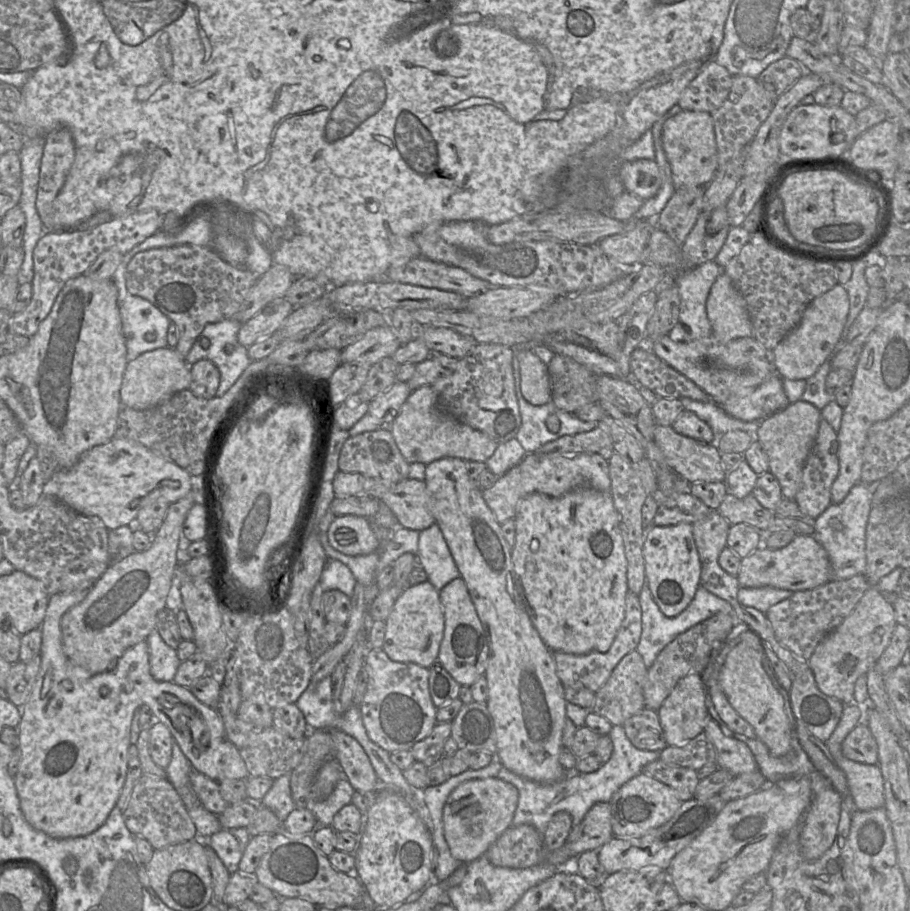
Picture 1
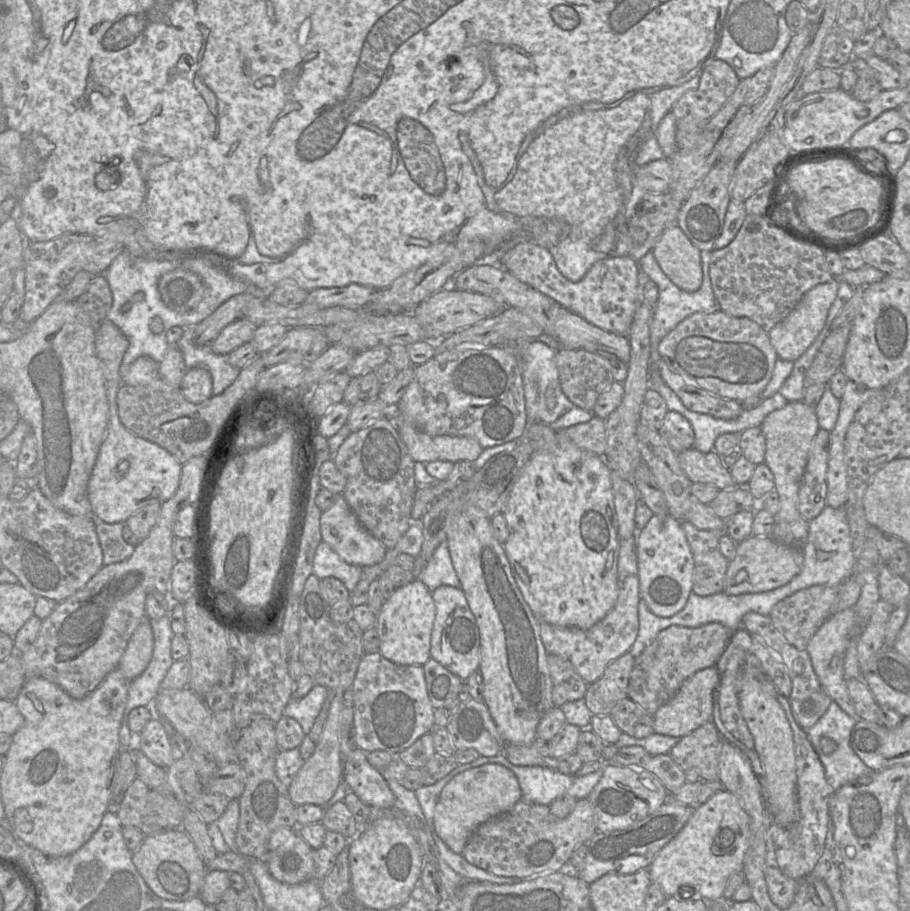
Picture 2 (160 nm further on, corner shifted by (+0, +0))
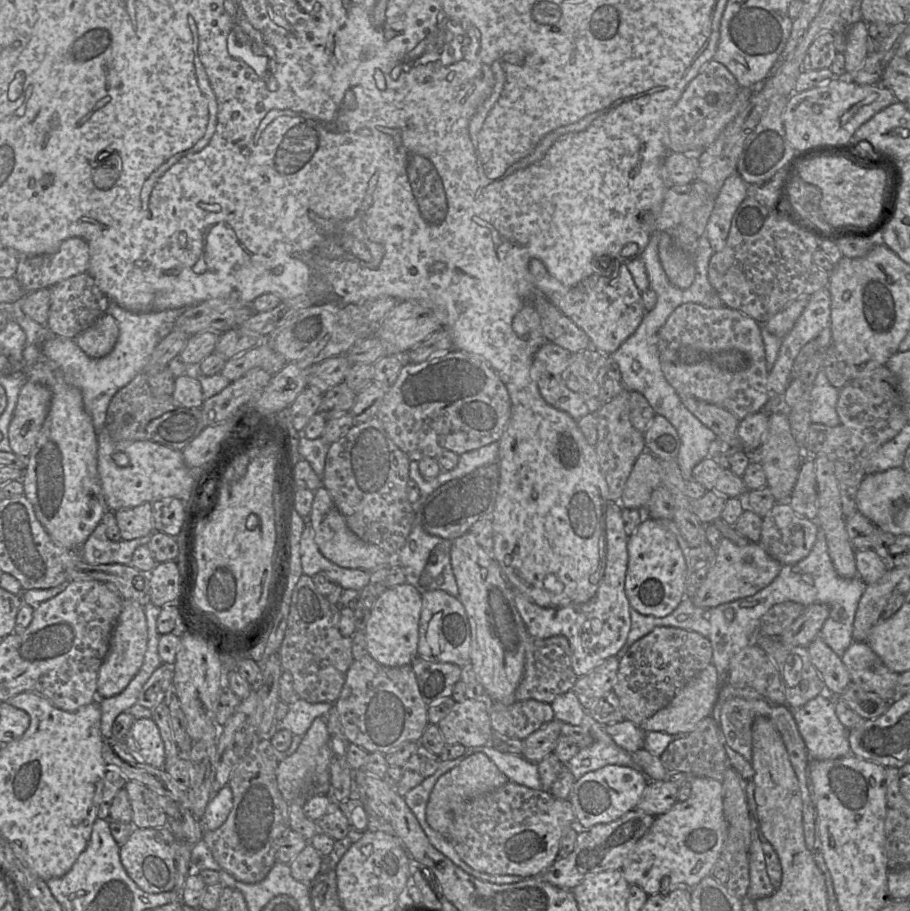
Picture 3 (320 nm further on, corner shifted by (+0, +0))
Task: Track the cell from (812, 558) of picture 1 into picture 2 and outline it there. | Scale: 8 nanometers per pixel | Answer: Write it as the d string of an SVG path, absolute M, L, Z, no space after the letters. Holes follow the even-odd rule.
M751 535L736 545L736 555L728 563L723 592L738 595L781 587L799 574L803 560L803 549L778 543L770 536Z

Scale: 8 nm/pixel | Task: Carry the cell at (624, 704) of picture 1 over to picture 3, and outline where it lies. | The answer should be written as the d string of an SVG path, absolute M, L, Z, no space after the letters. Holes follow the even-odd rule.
M610 656L587 674L577 678L572 690L588 713L599 699L613 689L619 666L619 658Z

